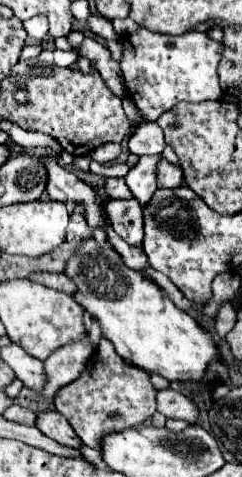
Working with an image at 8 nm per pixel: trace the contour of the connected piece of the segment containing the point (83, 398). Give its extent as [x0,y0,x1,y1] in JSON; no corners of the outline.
[54,340,156,450]

